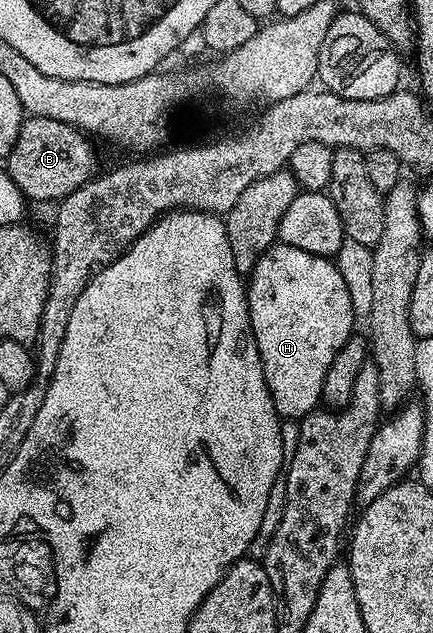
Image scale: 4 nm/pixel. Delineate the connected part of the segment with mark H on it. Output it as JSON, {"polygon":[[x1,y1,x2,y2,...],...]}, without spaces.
{"polygon":[[277,241,256,263,246,290,250,325,270,397,281,420,299,421,321,406,326,369,334,365,334,357,354,334,352,326,358,322,358,316,350,305,350,289,346,289,346,281,342,281,342,273,331,258,306,253,306,249,294,249,294,245]]}

